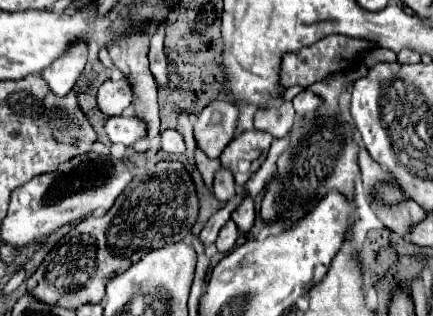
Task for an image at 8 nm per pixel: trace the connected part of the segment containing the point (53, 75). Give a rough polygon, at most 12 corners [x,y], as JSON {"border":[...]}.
{"border":[[72,44],[42,78],[66,96],[86,66],[86,44]]}

